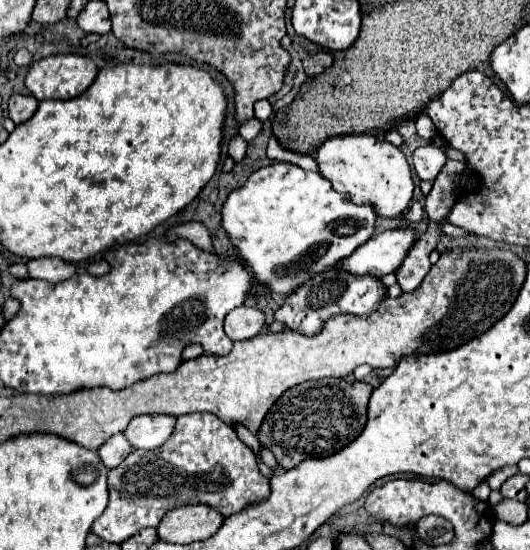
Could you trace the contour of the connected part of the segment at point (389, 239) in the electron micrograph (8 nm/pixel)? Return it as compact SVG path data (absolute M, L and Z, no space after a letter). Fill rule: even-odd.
M414 227L390 229L370 237L362 247L358 247L358 251L354 251L354 255L338 263L338 267L344 267L346 271L356 275L368 273L374 277L384 277L388 273L394 273L402 265L414 243Z

